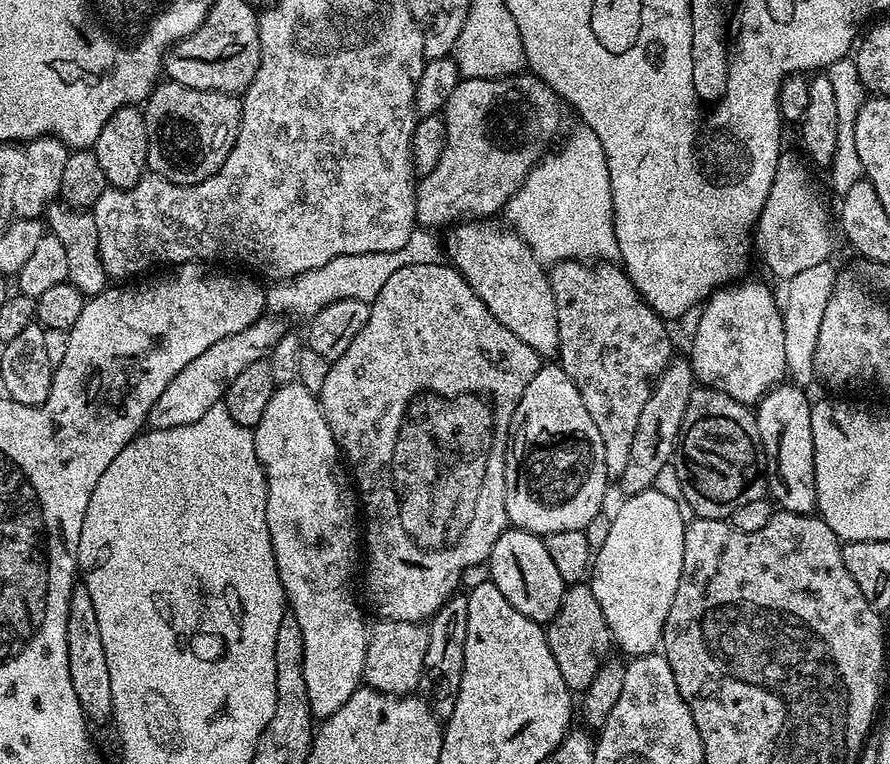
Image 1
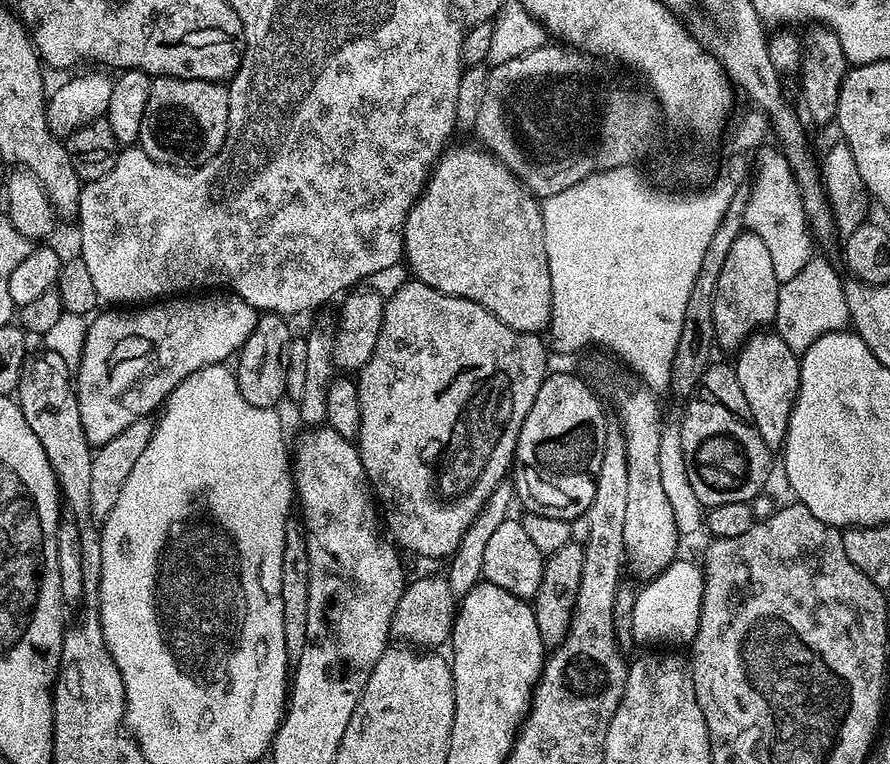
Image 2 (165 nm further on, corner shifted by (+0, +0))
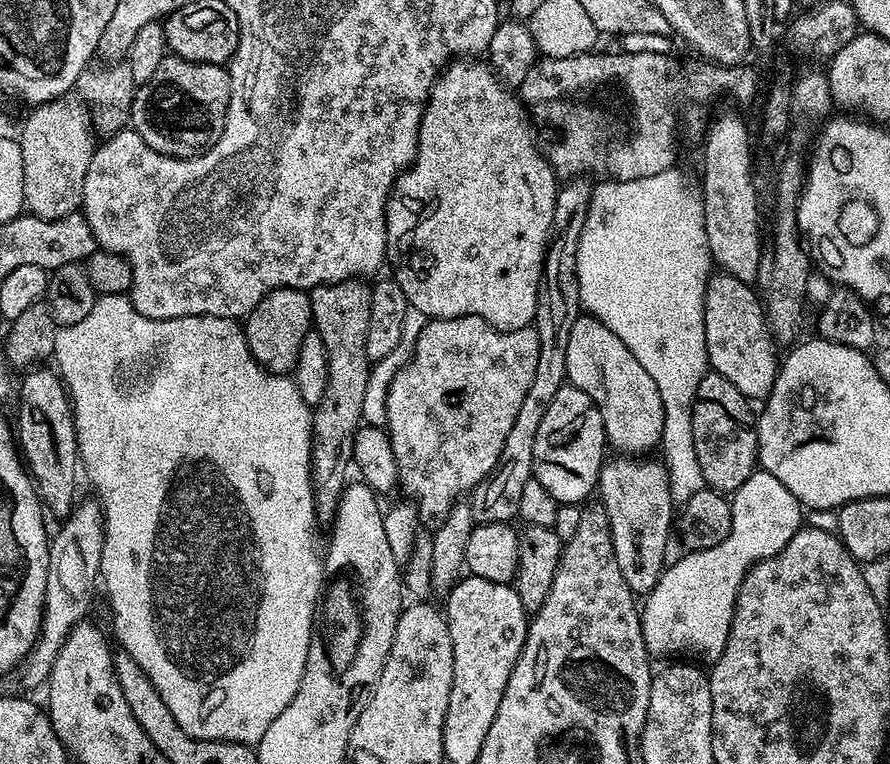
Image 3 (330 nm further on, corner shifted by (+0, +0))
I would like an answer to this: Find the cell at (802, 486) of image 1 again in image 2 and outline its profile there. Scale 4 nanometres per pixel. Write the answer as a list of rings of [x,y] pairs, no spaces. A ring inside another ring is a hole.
[[[775,330],[753,332],[740,345],[735,356],[738,386],[742,386],[742,394],[746,394],[746,406],[750,406],[752,425],[769,450],[779,449],[786,438],[790,410],[794,406],[800,377],[800,356],[792,352],[790,346],[786,346],[786,342]]]

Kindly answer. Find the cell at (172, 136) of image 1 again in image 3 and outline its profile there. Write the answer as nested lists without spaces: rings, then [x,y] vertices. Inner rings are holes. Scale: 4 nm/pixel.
[[[165,54],[154,78],[136,89],[131,127],[154,150],[167,156],[195,156],[214,146],[226,126],[232,78],[227,67],[199,64]]]

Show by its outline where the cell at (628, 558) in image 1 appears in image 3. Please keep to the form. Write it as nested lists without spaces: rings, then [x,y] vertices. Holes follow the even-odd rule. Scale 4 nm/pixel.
[[[581,314],[574,322],[574,327],[570,329],[570,343],[566,349],[566,370],[568,371],[567,383],[573,384],[578,390],[590,394],[594,406],[602,414],[604,423],[604,438],[609,445],[617,448],[620,454],[648,454],[648,452],[659,445],[664,429],[664,407],[662,397],[658,394],[658,386],[654,386],[654,378],[646,374],[646,369],[642,367],[638,358],[626,350],[626,342],[610,330],[595,316]]]

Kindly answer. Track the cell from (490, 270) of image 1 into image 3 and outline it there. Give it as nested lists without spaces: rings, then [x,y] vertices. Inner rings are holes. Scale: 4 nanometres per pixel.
[[[457,58],[440,73],[428,95],[428,105],[420,119],[420,133],[416,158],[408,165],[406,171],[398,177],[392,192],[388,196],[386,214],[386,238],[388,239],[387,263],[392,264],[394,278],[402,286],[411,307],[422,310],[434,320],[458,318],[459,316],[477,316],[491,328],[500,332],[513,332],[519,328],[529,327],[536,319],[536,303],[540,297],[540,281],[544,279],[544,254],[552,234],[554,202],[558,191],[558,177],[550,166],[543,152],[538,147],[534,135],[532,117],[524,107],[524,101],[509,85],[505,84],[487,63],[476,58]]]

